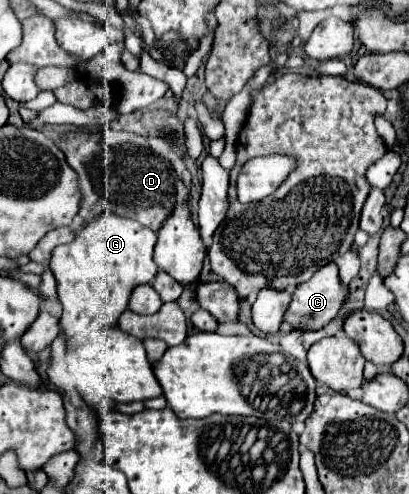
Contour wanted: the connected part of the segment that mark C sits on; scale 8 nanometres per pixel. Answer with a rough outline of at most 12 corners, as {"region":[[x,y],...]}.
{"region":[[336,264],[296,288],[284,322],[320,330],[338,314],[348,290]]}

